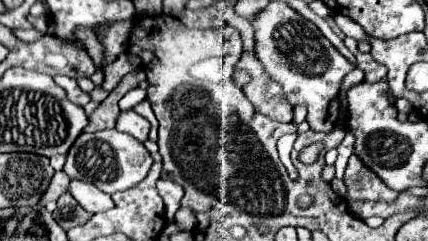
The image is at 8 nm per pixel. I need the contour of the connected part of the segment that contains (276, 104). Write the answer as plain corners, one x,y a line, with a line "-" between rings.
244,52
236,68
244,68
252,74
252,82
244,86
244,94
248,100
252,100
254,108
260,114
266,114
272,120
278,122
292,122
292,106
284,102
284,94
280,94
280,86
276,82
270,82
270,78
256,66
256,58
252,58
252,52

